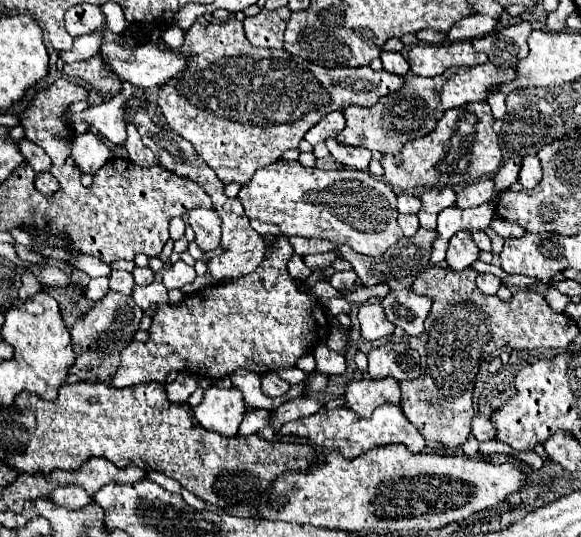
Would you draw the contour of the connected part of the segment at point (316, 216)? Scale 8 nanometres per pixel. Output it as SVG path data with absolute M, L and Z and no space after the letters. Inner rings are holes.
M273 162L263 166L253 174L253 178L241 188L239 200L249 218L263 222L273 222L281 228L285 236L303 236L303 238L325 238L331 242L341 242L351 246L355 252L365 256L381 256L389 246L393 246L403 230L397 224L397 196L389 184L375 180L369 172L361 170L319 170L303 168L295 162Z

